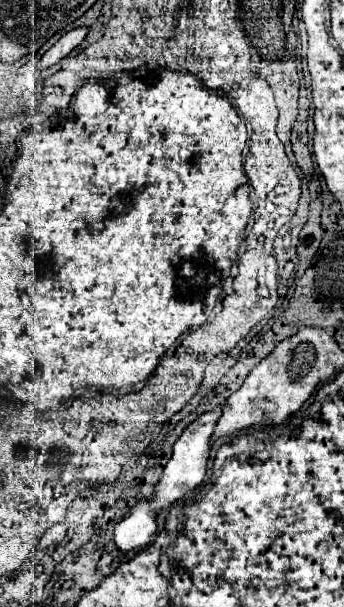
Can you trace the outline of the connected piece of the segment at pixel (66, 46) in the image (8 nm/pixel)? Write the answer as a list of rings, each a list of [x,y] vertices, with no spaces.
[[[73,28],[69,32],[65,32],[57,44],[53,44],[45,54],[43,54],[43,60],[39,64],[43,64],[43,68],[49,68],[53,64],[57,64],[61,58],[65,58],[71,50],[75,50],[87,36],[87,28]]]

